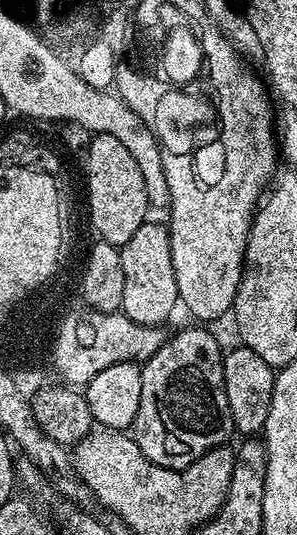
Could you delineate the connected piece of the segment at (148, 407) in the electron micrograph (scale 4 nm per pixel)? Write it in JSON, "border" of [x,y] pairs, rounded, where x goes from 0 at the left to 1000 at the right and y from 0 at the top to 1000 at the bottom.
{"border":[[[653,609],[576,626],[512,662],[505,673],[475,682],[471,766],[444,794],[444,813],[471,841],[525,871],[609,879],[660,864],[700,841],[758,832],[791,806],[768,744],[758,740],[754,692],[747,690],[751,652],[734,652],[734,636],[704,621],[704,611]]]}

